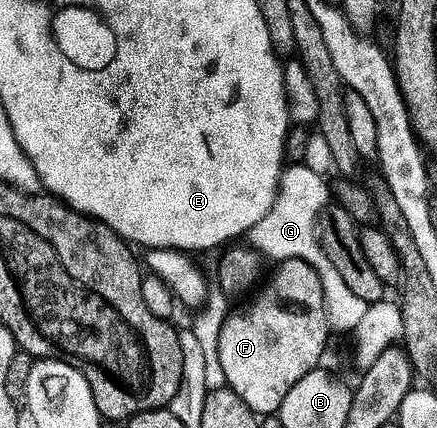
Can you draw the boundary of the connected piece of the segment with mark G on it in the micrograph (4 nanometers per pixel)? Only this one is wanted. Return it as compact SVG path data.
M303 164L297 166L287 165L282 171L282 185L278 187L278 198L274 207L252 228L248 235L248 242L253 249L267 259L278 258L285 260L295 258L304 260L320 276L320 284L324 288L324 300L326 301L326 315L331 331L335 335L351 335L360 324L360 320L367 315L371 303L360 300L348 288L344 276L336 269L336 264L328 260L328 256L322 250L322 243L318 241L318 220L323 210L331 205L330 186L327 179Z

